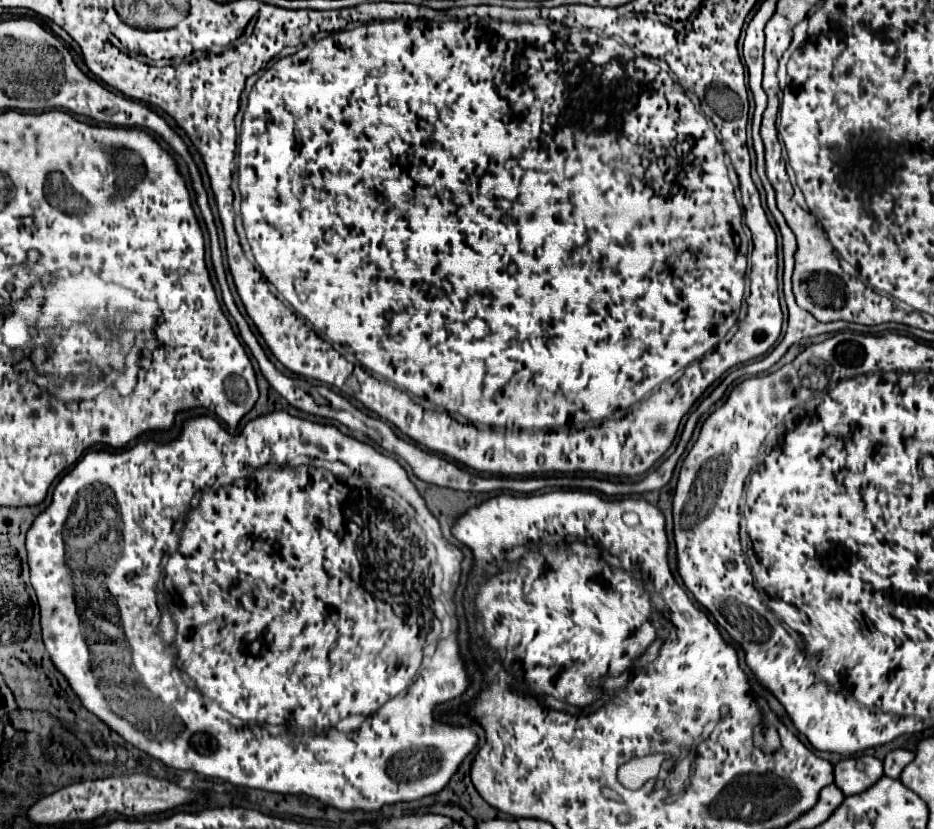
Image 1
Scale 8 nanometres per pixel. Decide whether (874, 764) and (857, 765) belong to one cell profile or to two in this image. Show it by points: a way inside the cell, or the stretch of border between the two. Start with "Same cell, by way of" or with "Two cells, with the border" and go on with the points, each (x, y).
Same cell, by way of (865, 759)

